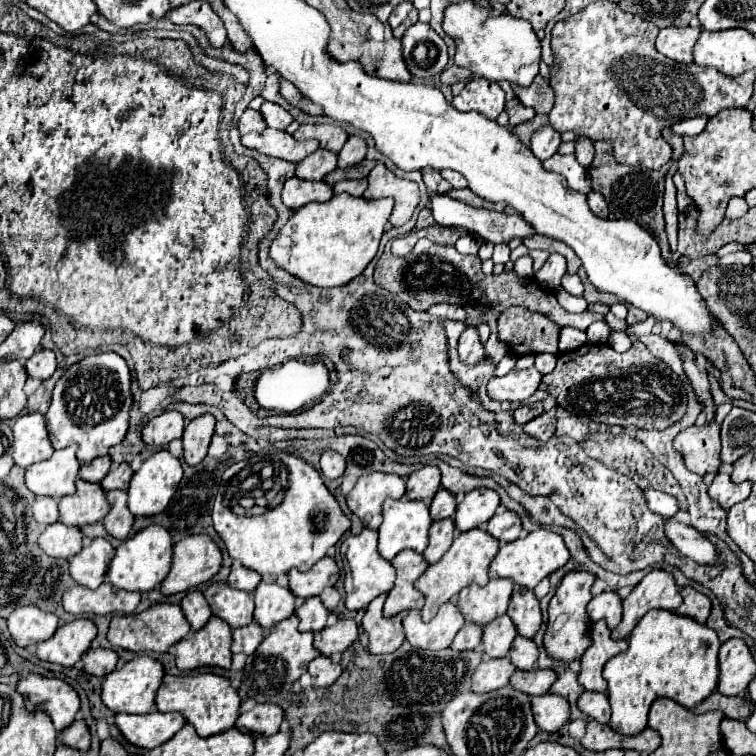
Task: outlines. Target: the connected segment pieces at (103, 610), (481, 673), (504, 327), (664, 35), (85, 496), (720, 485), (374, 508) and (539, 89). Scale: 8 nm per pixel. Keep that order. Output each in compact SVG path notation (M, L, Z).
M104 582L98 590L88 590L84 586L74 586L64 592L62 608L70 614L132 614L140 602L140 594L128 594L126 590L116 590L108 582Z
M486 658L472 674L472 692L486 694L494 692L510 682L510 676L516 672L508 658Z
M508 308L498 318L498 340L510 346L516 356L526 354L556 354L558 352L560 326L548 322L540 314L532 314L526 308Z
M664 28L656 38L656 50L666 58L682 64L692 62L692 48L700 36L698 28Z
M78 480L76 492L60 498L58 502L60 522L76 528L100 522L108 514L108 502L104 494L106 492L100 488L100 484Z
M720 472L716 474L714 482L708 486L708 496L716 500L724 510L730 510L734 504L746 500L750 496L750 482L742 482L742 486L736 486L728 474Z
M364 474L358 478L356 486L346 494L346 504L352 514L356 514L364 528L376 530L382 522L380 506L386 498L402 498L406 484L396 474Z
M538 76L530 86L512 84L512 90L518 96L518 100L524 106L534 108L536 114L548 114L554 106L554 90L542 76Z

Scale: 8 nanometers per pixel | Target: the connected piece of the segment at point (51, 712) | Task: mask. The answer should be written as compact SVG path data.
M30 674L18 680L16 690L22 694L26 708L30 712L46 712L56 730L64 730L68 722L74 722L74 716L80 708L78 694L58 678Z

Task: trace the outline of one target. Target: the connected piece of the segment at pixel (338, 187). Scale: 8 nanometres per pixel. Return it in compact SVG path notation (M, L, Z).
M362 178L362 180L342 180L342 182L334 184L334 194L346 192L350 196L362 196L364 190L366 190L366 186L368 186L366 178Z

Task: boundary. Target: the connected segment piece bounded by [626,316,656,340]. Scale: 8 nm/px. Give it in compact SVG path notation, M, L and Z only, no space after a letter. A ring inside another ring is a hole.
M648 316L644 322L630 324L630 326L626 328L626 334L630 336L630 340L636 340L636 338L642 338L642 336L648 336L648 334L652 332L654 324L656 324L656 320L654 320L652 316Z

